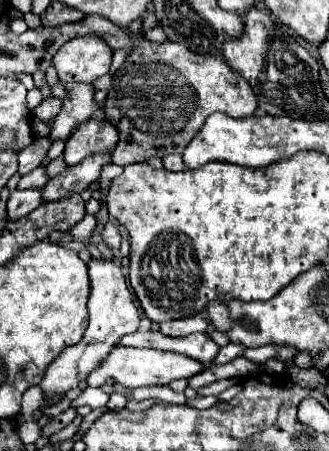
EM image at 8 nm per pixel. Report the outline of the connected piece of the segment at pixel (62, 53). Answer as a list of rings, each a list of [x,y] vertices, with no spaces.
[[[80,36],[66,42],[52,60],[60,82],[92,84],[110,72],[112,48],[98,36]]]

